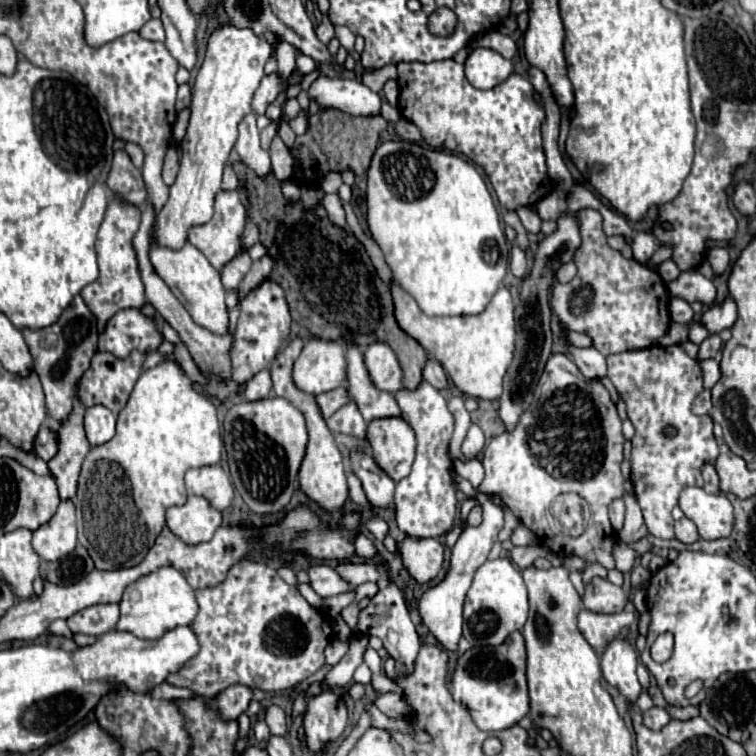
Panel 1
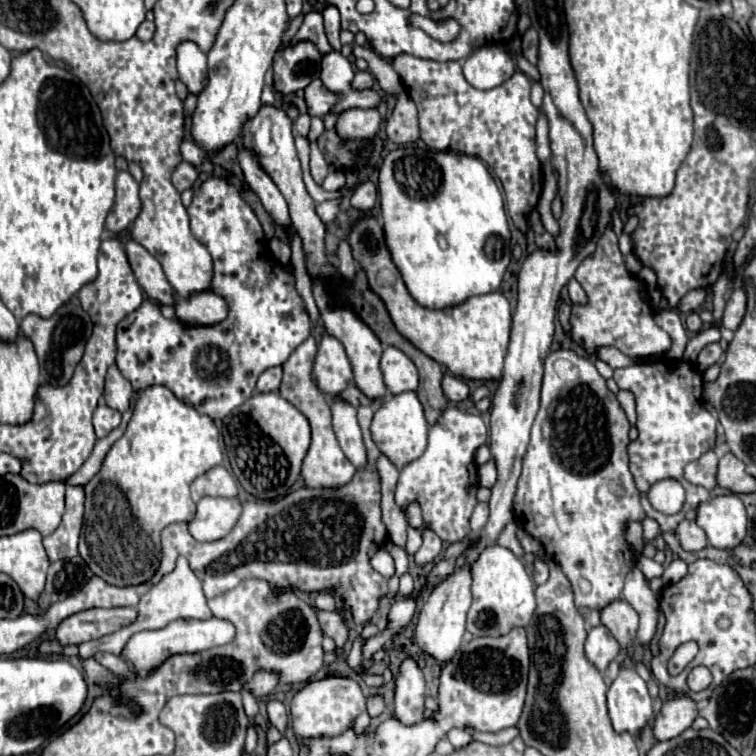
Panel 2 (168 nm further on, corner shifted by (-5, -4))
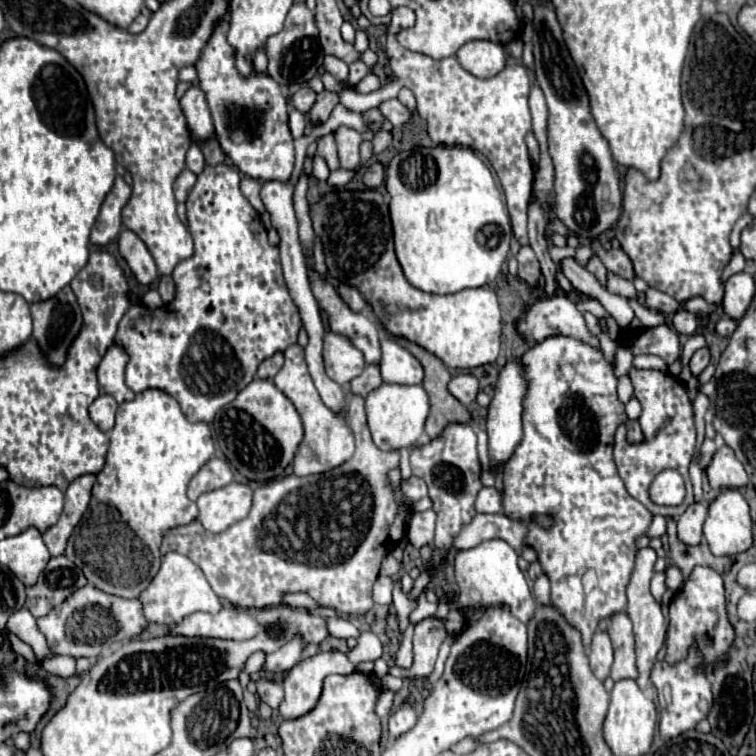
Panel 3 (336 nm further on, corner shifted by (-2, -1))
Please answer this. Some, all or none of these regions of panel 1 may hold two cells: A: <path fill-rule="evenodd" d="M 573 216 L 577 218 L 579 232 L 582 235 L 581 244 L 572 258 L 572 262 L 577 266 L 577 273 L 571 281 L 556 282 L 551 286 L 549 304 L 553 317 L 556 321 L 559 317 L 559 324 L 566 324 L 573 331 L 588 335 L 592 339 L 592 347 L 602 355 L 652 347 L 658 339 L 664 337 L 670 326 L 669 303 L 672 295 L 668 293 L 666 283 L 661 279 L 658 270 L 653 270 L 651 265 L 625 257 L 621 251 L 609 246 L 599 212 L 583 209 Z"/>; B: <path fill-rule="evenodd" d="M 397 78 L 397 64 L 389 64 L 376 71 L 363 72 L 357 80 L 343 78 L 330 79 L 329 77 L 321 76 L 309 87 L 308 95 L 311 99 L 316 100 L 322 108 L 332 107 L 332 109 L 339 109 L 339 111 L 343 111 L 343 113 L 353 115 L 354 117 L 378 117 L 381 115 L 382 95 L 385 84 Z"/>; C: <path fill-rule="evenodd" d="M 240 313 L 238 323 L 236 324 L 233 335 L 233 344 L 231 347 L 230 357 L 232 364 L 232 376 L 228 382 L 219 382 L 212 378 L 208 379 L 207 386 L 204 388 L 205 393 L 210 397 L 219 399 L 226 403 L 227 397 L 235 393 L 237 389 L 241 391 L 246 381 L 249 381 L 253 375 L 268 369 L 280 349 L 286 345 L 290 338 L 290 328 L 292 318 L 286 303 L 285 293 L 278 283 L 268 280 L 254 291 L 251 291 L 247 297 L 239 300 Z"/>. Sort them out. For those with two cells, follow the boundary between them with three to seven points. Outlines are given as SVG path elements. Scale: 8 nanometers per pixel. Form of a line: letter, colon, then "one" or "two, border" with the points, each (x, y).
A: one
B: two, border (360, 78), (372, 90), (381, 95)
C: one

